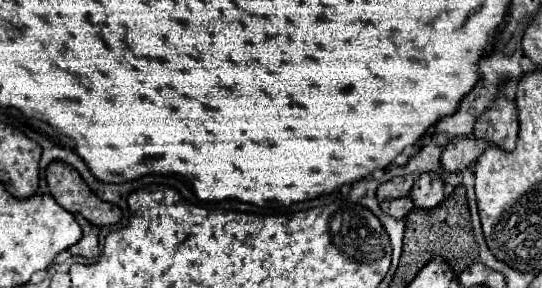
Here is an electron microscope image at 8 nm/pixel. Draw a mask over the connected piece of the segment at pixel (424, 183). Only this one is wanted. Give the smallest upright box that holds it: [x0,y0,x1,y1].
[411,172,445,208]

